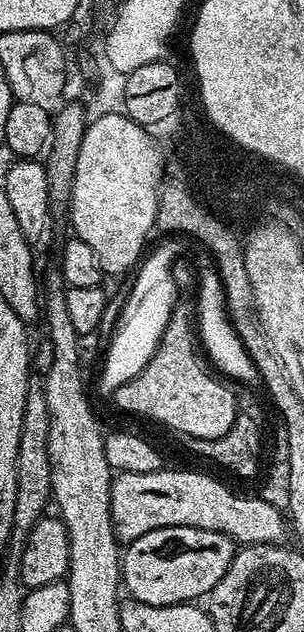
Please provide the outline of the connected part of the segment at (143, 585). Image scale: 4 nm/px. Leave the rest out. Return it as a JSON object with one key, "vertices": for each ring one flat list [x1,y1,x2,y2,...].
{"vertices":[[159,527,123,548,123,590,138,602,155,607,203,600,212,594,214,585,222,581,237,550,233,539,221,531,197,527]]}

